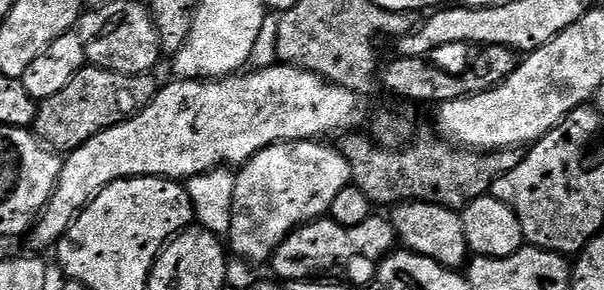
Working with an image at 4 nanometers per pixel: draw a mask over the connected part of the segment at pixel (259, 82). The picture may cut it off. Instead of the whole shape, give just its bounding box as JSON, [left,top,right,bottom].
[32,62,362,248]

